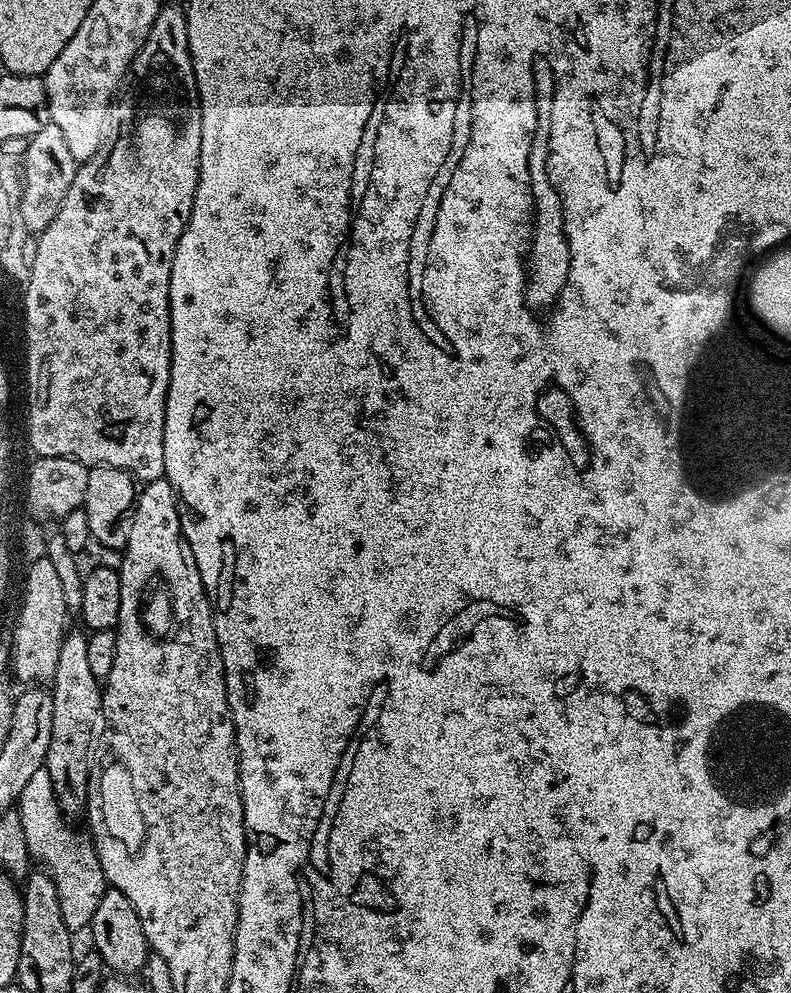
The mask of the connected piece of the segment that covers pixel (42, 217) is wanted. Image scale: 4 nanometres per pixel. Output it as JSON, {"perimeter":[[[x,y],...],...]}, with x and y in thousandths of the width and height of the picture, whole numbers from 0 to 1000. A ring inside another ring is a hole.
{"perimeter":[[[57,123],[48,135],[35,138],[24,165],[23,222],[30,225],[33,233],[49,236],[58,232],[58,228],[63,228],[68,216],[73,216],[78,199],[83,199],[83,191],[88,191],[88,183],[94,183],[99,162],[94,155],[88,155],[88,147],[83,147],[78,131],[73,131],[71,125]]]}

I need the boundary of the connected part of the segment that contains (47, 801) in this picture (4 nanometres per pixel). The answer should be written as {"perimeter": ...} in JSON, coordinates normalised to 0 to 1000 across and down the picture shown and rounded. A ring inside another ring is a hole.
{"perimeter":[[[51,773],[33,788],[21,806],[20,817],[28,825],[37,861],[44,867],[47,865],[56,868],[54,873],[70,888],[83,933],[91,938],[113,934],[137,889],[131,885],[131,877],[128,875],[126,865],[123,864],[115,845],[107,841],[105,843],[83,830],[85,825],[67,798],[67,788],[63,785],[61,773]]]}

